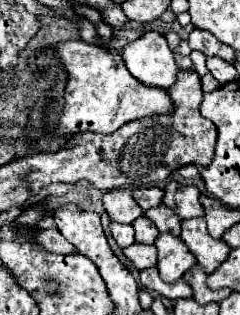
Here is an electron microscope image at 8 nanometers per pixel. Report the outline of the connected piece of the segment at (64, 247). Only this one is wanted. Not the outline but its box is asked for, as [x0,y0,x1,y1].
[36,227,74,255]

